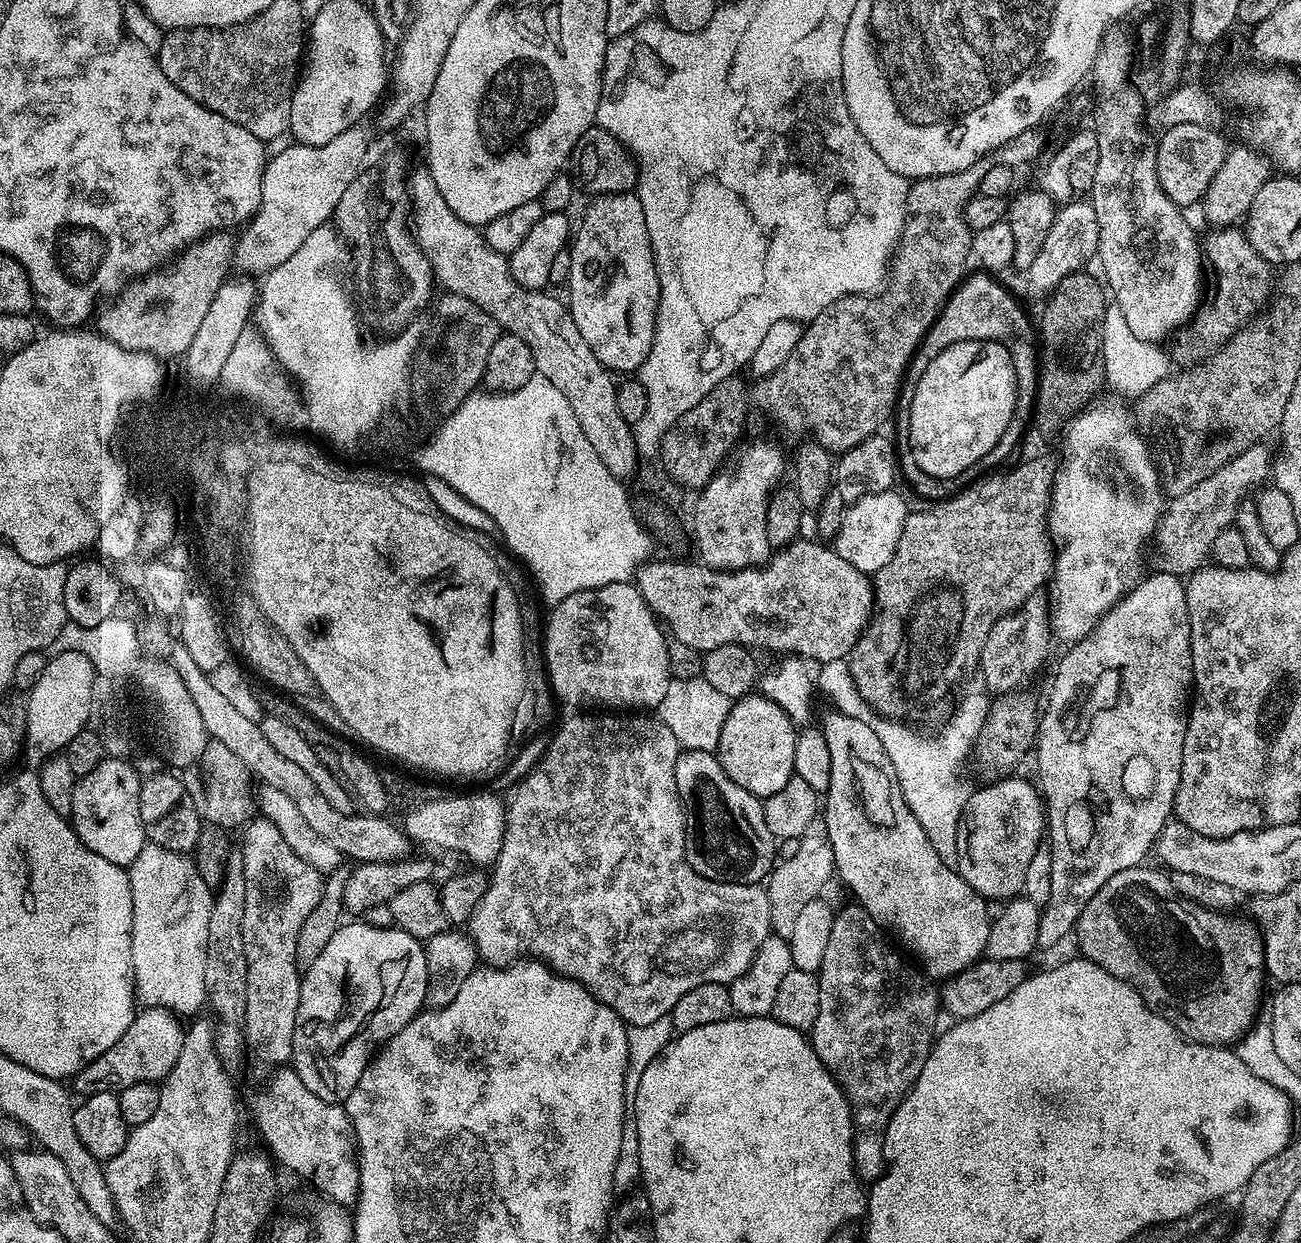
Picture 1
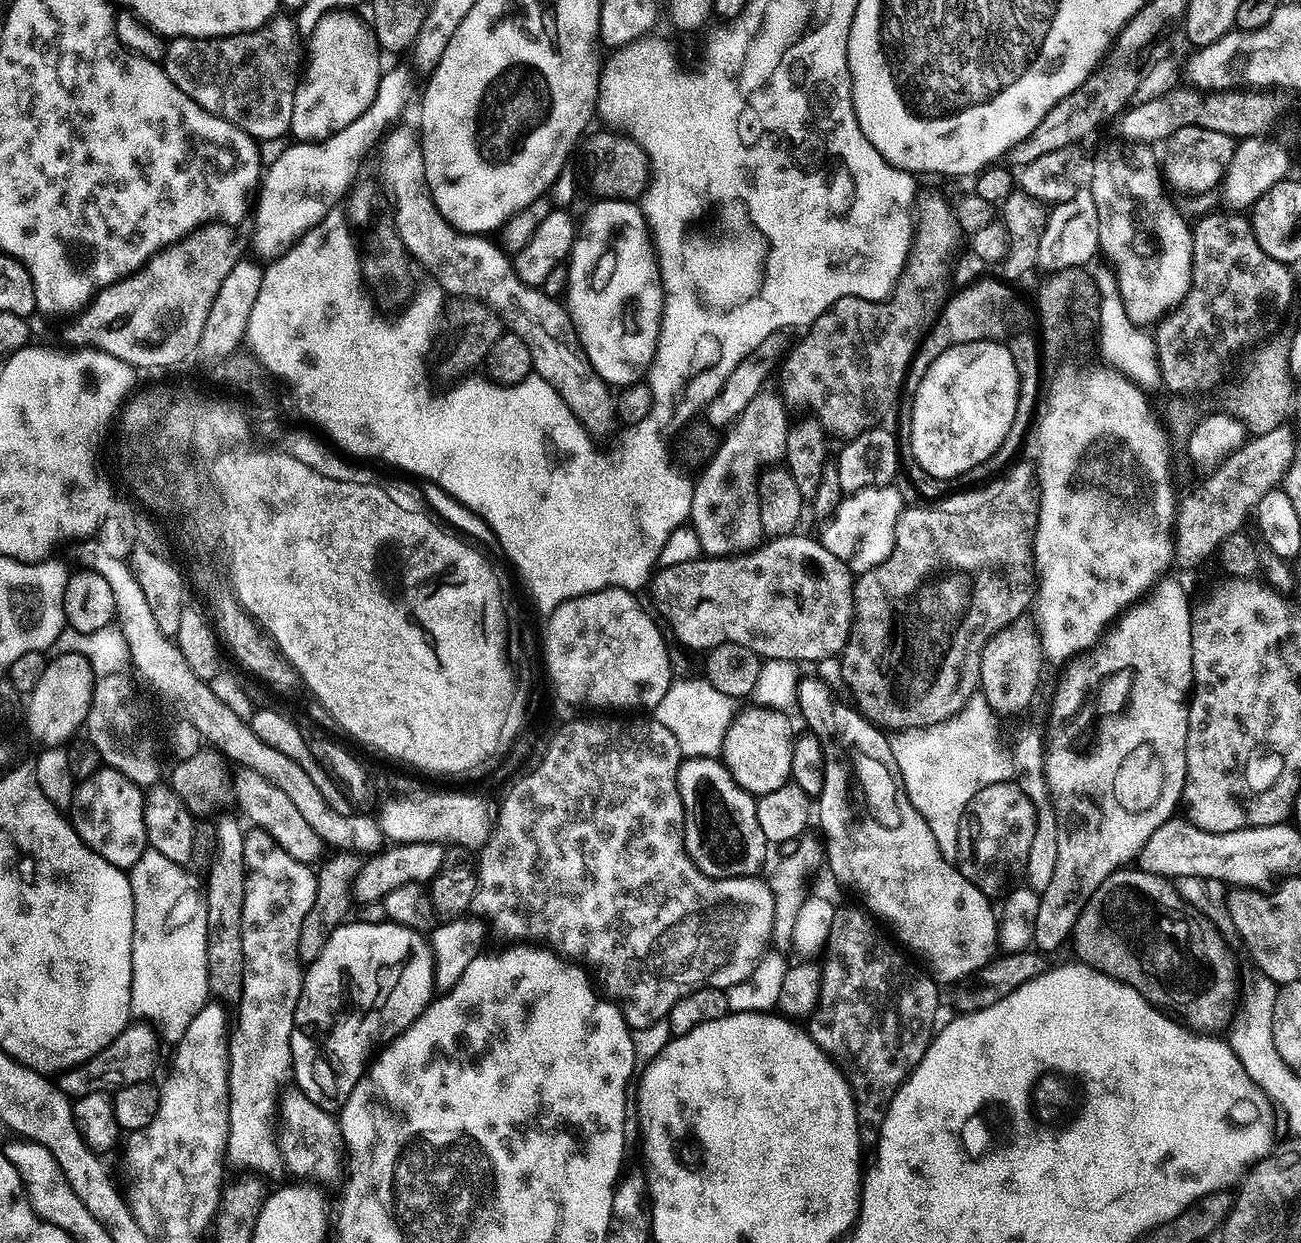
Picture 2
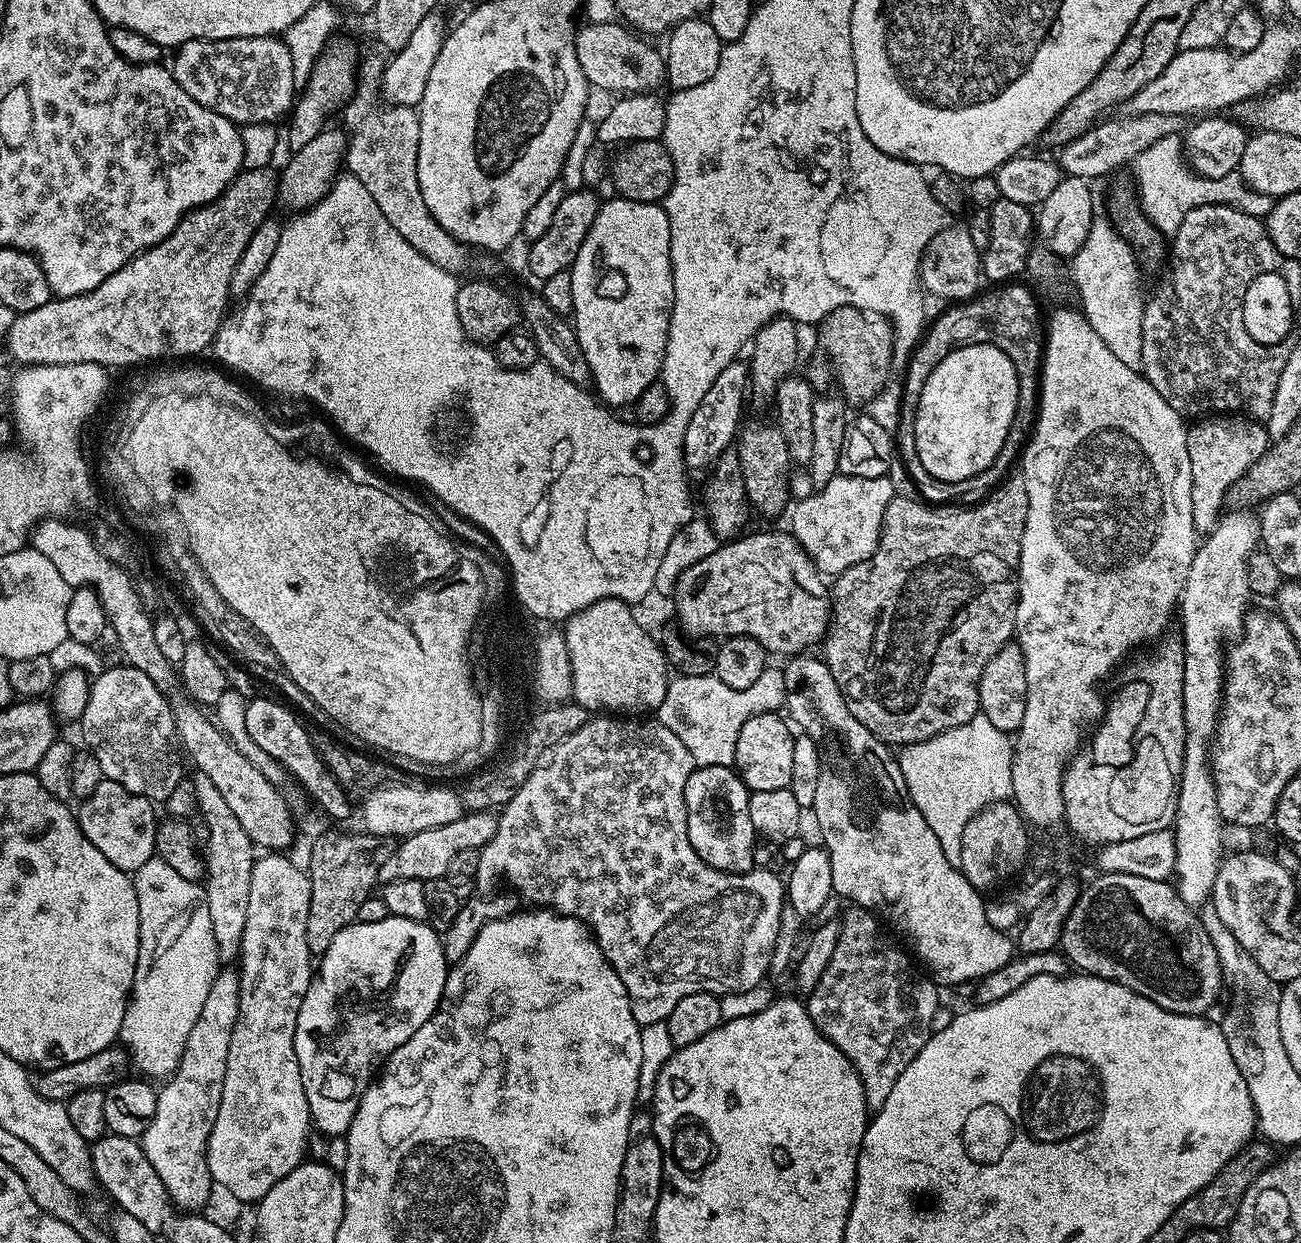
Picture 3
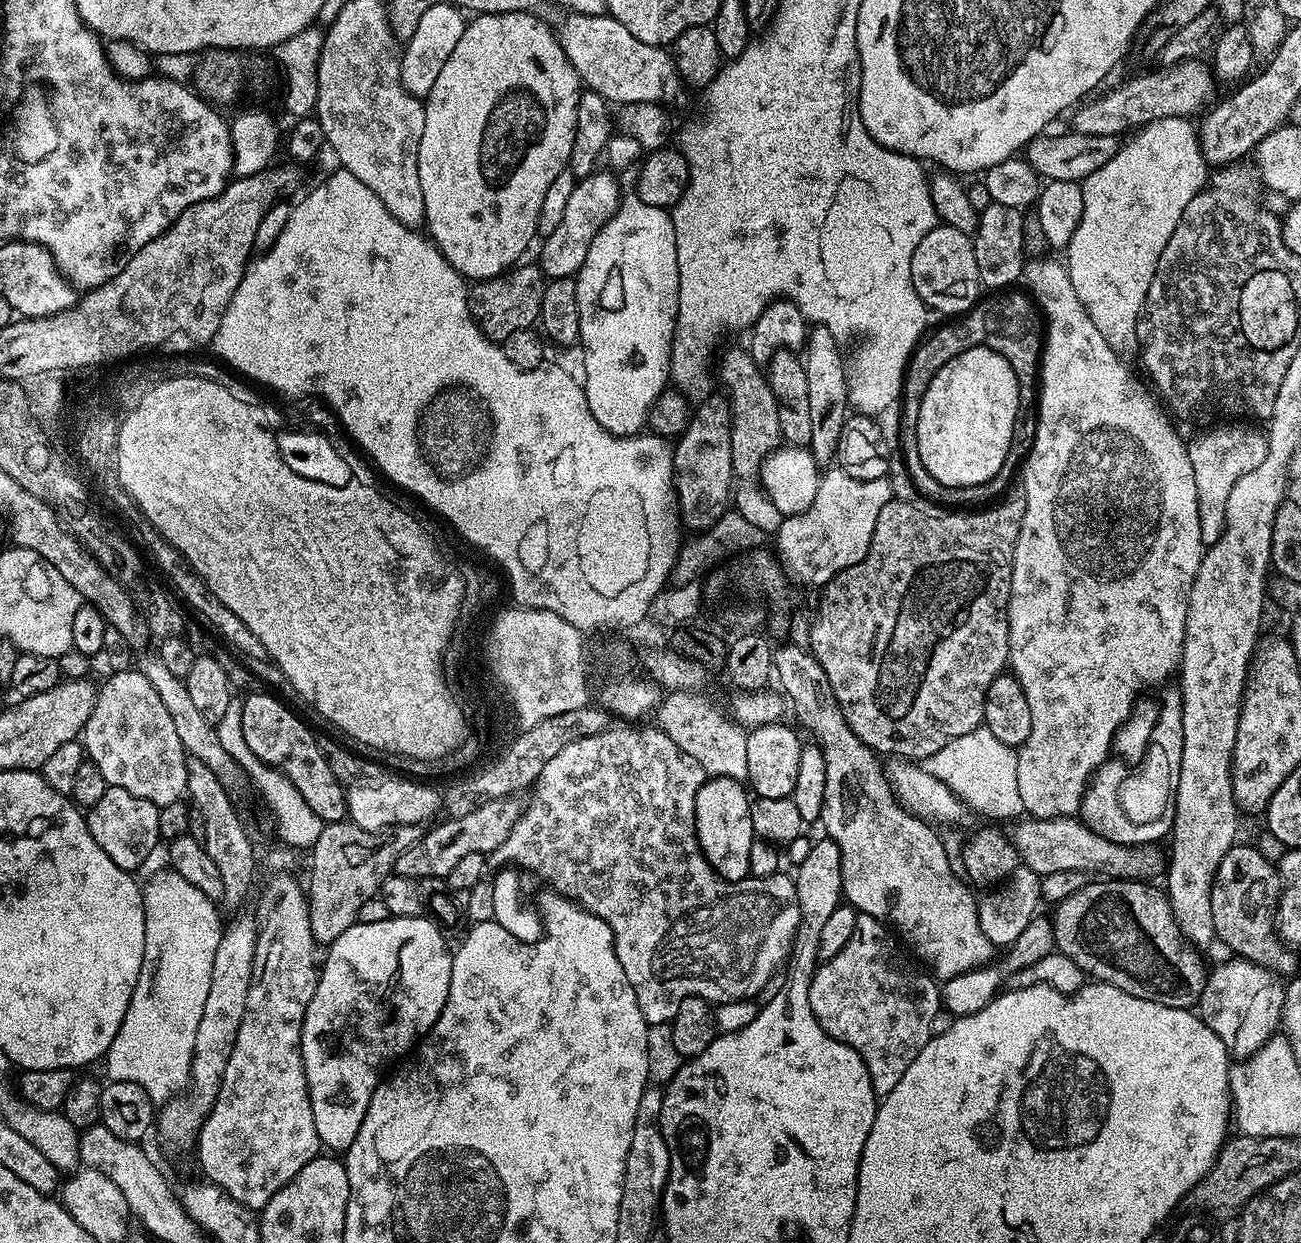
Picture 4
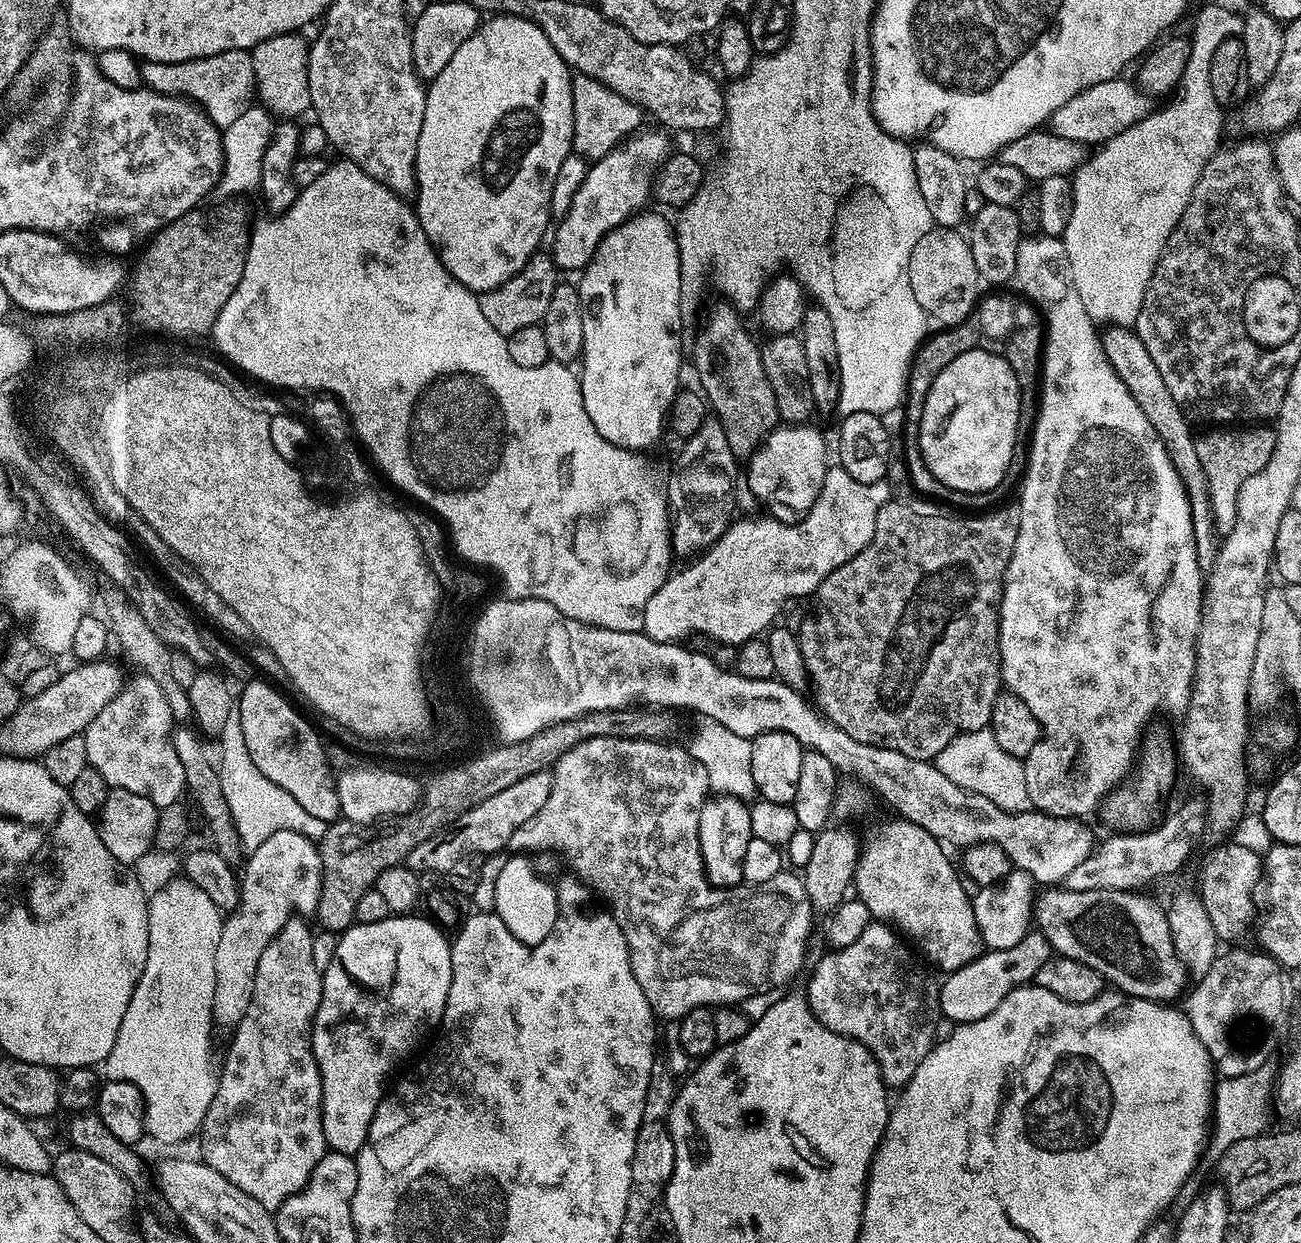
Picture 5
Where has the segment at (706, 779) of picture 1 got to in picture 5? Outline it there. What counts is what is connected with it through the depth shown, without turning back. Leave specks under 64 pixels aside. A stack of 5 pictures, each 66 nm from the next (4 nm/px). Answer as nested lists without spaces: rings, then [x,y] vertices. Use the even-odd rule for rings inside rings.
[[[719,794],[705,800],[700,815],[698,838],[708,881],[716,888],[741,887],[744,884],[742,858],[746,858],[746,846],[753,838],[749,805],[743,800],[733,800]]]

